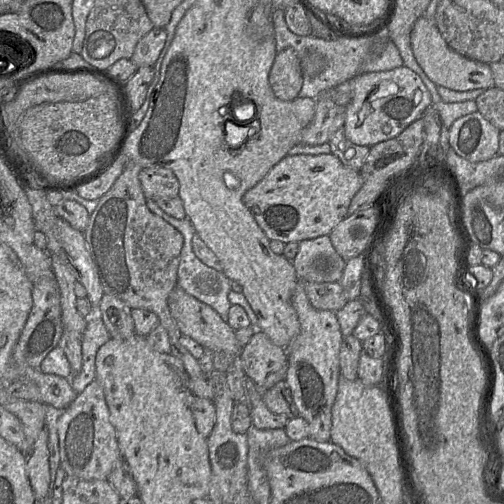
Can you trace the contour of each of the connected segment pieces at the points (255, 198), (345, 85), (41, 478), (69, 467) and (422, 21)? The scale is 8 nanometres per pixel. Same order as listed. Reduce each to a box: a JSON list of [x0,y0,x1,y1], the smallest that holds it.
[[243,153,363,242],[322,65,431,147],[26,427,50,500],[57,380,122,480],[410,15,495,91]]

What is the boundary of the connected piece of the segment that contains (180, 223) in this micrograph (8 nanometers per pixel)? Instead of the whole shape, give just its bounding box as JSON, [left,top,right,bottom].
[146,199,232,322]

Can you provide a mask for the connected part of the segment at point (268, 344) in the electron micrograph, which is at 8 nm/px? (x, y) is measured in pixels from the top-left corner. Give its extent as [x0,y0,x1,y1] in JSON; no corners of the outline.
[240,329,287,385]

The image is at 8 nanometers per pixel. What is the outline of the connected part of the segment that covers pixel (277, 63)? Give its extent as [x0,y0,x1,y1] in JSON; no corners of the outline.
[268,48,303,101]

